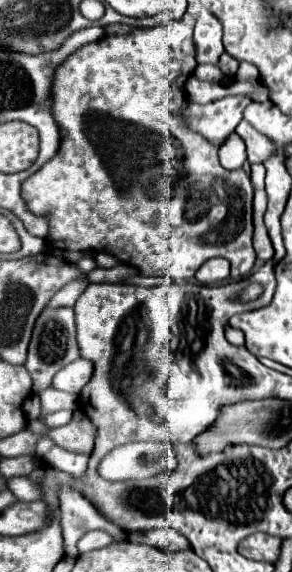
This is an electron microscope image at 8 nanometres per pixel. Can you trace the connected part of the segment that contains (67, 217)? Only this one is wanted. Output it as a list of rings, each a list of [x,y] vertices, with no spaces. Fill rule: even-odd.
[[[178,20],[168,22],[168,24],[162,24],[162,26],[156,26],[156,28],[138,28],[138,30],[130,32],[130,34],[124,34],[124,36],[104,36],[104,38],[100,38],[98,42],[90,42],[90,44],[82,46],[80,50],[76,50],[74,54],[70,54],[70,56],[56,68],[56,72],[54,72],[54,82],[52,82],[52,114],[54,114],[54,120],[58,122],[58,128],[60,128],[60,132],[62,132],[60,150],[56,152],[56,156],[54,156],[52,160],[48,160],[36,174],[32,174],[30,178],[26,178],[24,184],[22,184],[22,198],[28,200],[28,210],[30,210],[32,214],[36,214],[36,216],[46,216],[46,218],[48,218],[50,232],[48,232],[48,236],[46,236],[46,242],[48,242],[52,248],[77,251],[83,253],[83,256],[94,258],[94,254],[97,254],[98,252],[110,252],[110,254],[116,254],[116,242],[118,242],[118,260],[120,260],[122,264],[136,266],[136,268],[140,270],[140,274],[144,274],[144,276],[168,276],[168,278],[172,278],[172,280],[192,280],[194,274],[196,274],[196,270],[198,270],[198,266],[200,266],[202,262],[206,262],[208,258],[214,258],[214,256],[226,258],[226,260],[230,262],[230,278],[232,278],[234,282],[244,280],[244,278],[248,278],[248,276],[252,274],[252,268],[254,268],[254,262],[256,262],[256,254],[254,254],[254,248],[252,248],[252,194],[254,194],[254,190],[252,190],[250,176],[248,176],[244,170],[232,170],[232,172],[228,172],[226,168],[222,168],[220,162],[218,162],[218,148],[212,146],[208,140],[204,140],[200,134],[190,132],[190,130],[184,126],[184,122],[178,118],[182,100],[184,100],[184,96],[186,96],[184,82],[186,82],[186,78],[192,74],[194,68],[196,68],[196,62],[194,62],[192,28],[186,26],[184,22],[178,22]]]

